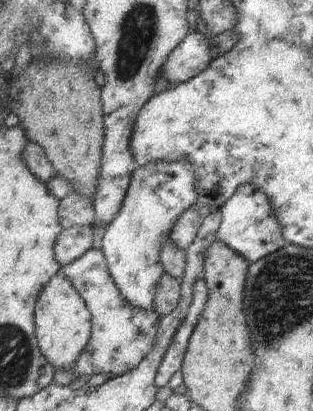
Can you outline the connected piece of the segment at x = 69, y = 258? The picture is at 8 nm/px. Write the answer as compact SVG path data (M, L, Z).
M93 226L65 228L56 246L61 266L71 265L89 253L95 243L95 233Z

